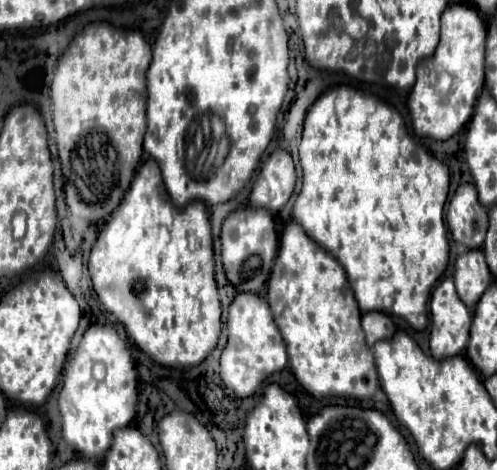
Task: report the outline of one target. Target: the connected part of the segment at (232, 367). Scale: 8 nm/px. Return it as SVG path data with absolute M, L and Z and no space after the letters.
M238 293L228 309L228 343L220 357L220 379L222 385L232 391L234 397L252 397L258 387L272 375L286 367L288 355L286 345L276 329L272 311L264 297L252 293Z

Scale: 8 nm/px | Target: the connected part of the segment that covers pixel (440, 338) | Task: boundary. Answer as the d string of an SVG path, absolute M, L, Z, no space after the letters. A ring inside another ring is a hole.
M444 279L432 293L430 313L430 355L438 361L462 355L466 351L472 315L460 301L452 279Z

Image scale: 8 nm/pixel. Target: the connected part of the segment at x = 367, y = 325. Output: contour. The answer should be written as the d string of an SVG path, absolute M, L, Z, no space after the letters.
M364 313L362 315L362 329L366 333L366 343L370 347L374 347L376 341L392 339L392 335L396 333L394 321L384 313Z

